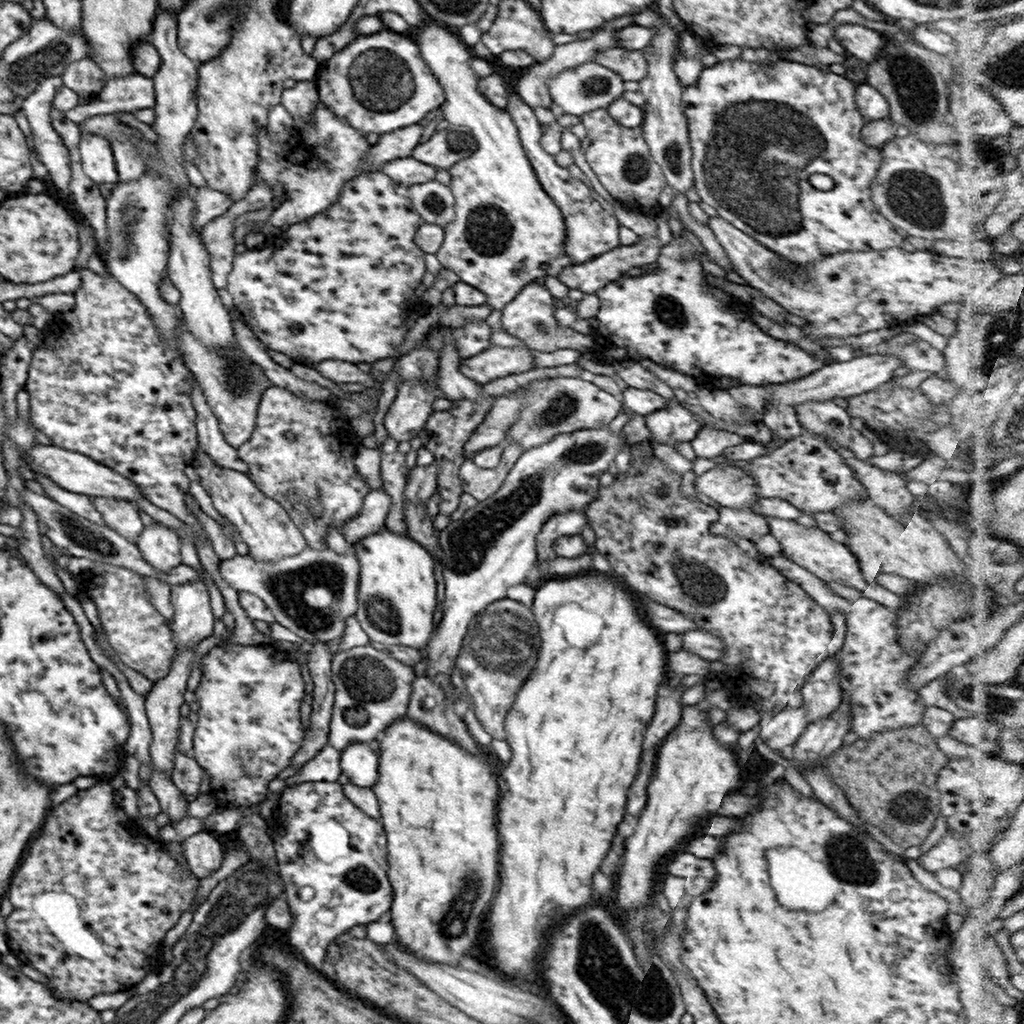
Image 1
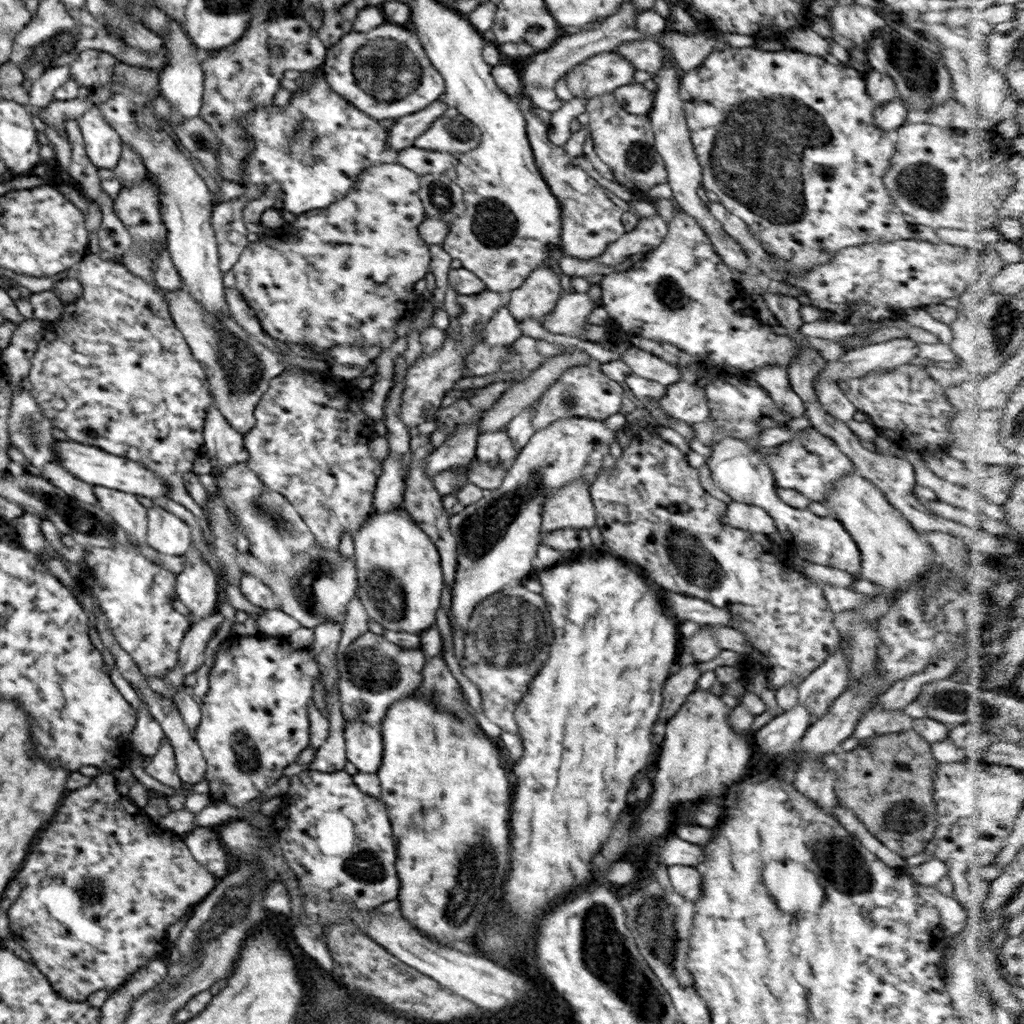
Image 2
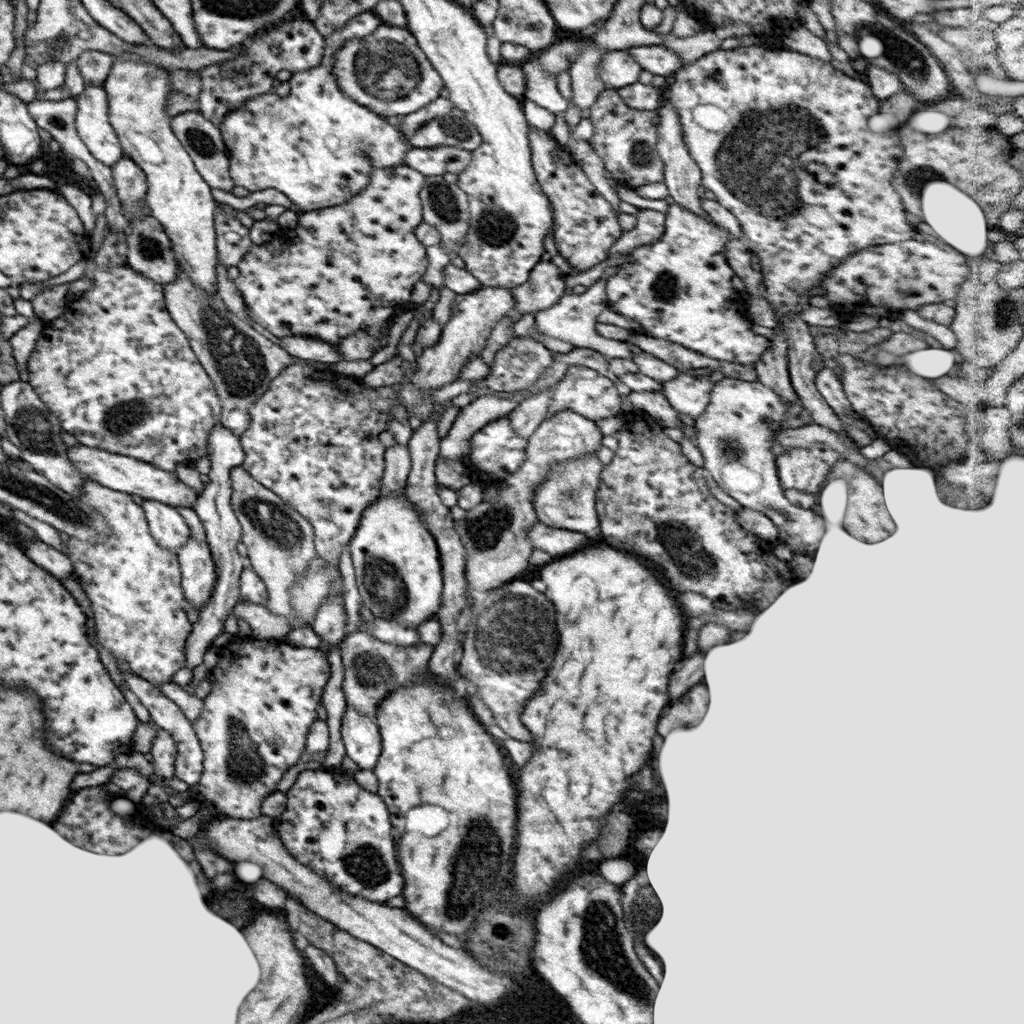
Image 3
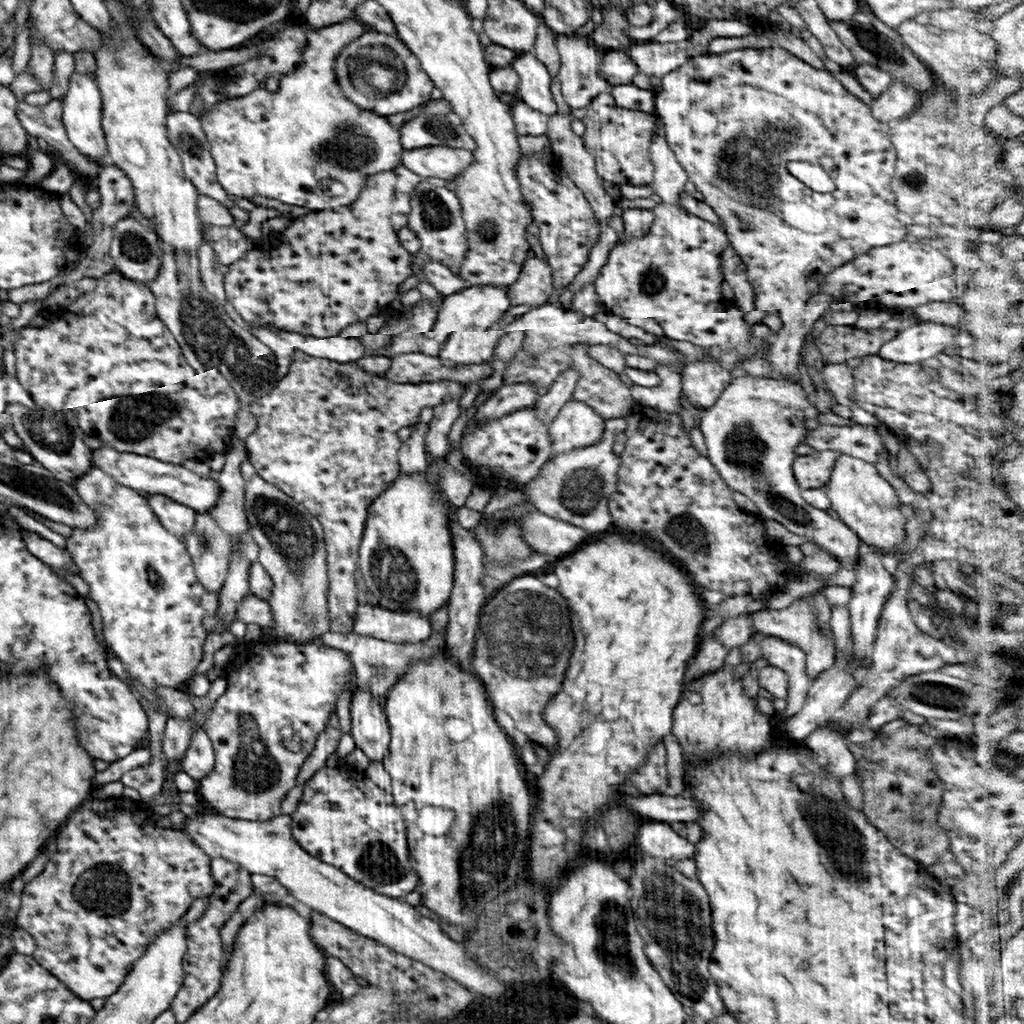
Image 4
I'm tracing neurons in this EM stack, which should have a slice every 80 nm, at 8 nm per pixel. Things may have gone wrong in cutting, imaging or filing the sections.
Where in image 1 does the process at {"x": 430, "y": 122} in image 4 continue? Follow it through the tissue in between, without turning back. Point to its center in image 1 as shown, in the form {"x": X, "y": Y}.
{"x": 445, "y": 149}

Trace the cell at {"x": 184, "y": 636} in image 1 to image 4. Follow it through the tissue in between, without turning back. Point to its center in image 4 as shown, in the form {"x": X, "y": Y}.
{"x": 211, "y": 549}

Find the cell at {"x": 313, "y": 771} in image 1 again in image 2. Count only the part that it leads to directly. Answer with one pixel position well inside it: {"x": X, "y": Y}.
{"x": 331, "y": 757}

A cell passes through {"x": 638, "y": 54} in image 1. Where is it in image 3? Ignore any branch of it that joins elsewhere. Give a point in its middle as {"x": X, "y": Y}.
{"x": 655, "y": 59}

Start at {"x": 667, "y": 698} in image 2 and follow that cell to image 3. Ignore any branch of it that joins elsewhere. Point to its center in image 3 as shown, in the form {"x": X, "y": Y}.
{"x": 694, "y": 670}

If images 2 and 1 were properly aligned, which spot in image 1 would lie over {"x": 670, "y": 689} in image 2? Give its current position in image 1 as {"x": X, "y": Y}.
{"x": 664, "y": 699}

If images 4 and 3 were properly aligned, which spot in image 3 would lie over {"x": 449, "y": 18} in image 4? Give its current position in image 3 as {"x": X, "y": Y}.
{"x": 460, "y": 16}

